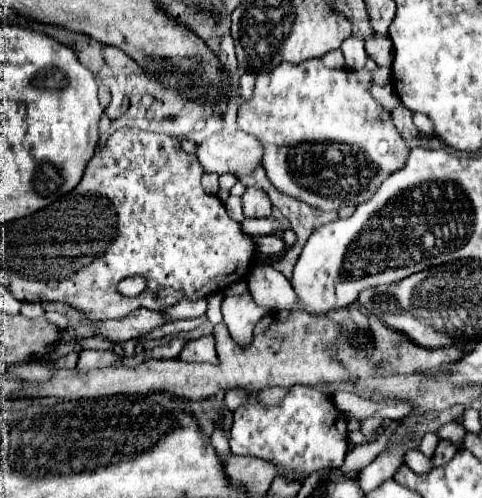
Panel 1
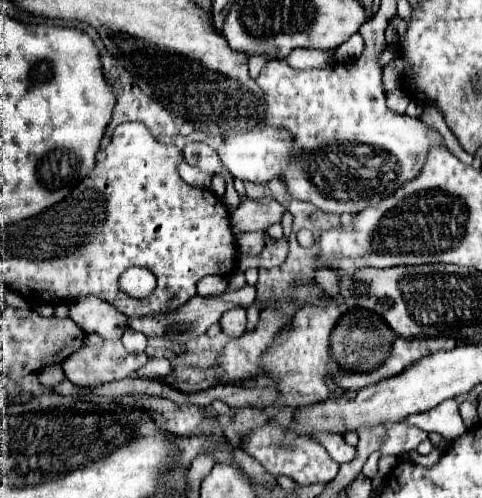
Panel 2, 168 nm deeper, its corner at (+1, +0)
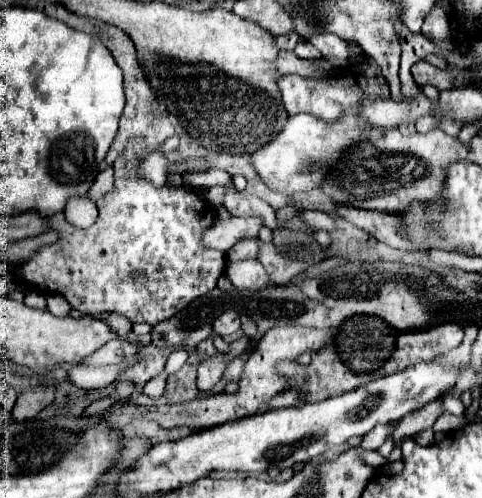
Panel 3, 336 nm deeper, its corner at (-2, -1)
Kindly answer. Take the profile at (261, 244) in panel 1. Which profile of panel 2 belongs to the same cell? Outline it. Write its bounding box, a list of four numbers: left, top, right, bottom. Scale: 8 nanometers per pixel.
[236,233,264,255]

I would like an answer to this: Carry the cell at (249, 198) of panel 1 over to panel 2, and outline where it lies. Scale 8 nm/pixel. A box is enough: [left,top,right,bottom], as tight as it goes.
[230,199,286,235]

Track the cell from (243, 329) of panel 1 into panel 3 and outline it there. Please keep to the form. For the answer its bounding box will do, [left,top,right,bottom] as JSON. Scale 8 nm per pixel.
[213,310,241,336]

